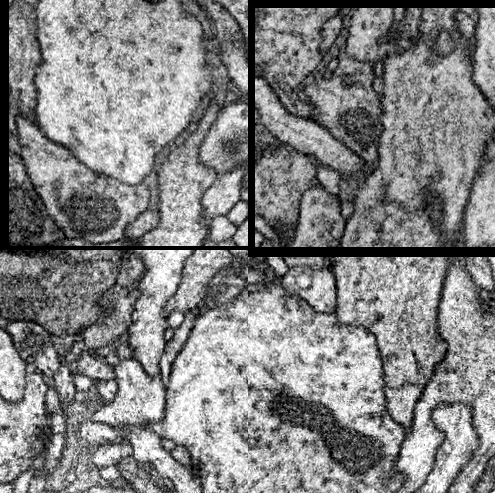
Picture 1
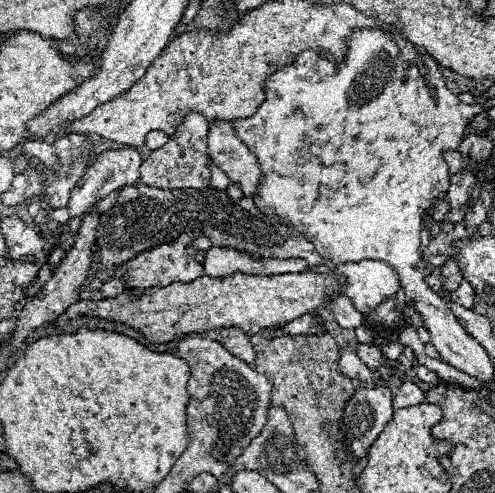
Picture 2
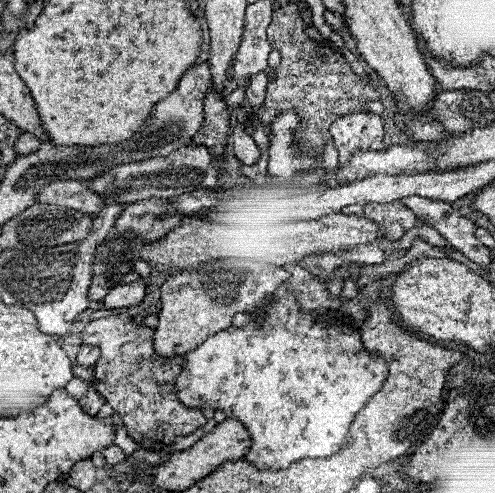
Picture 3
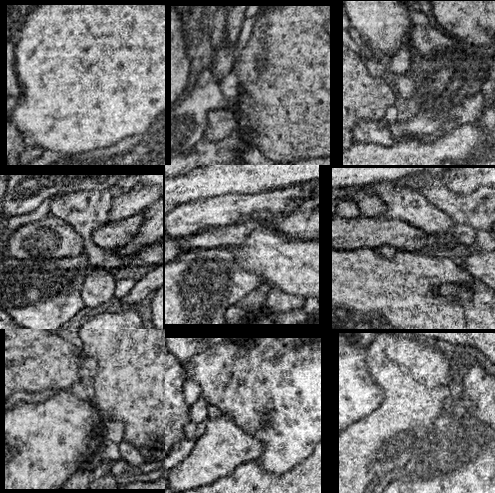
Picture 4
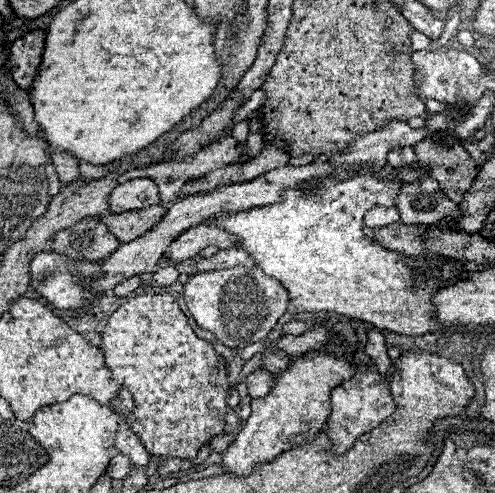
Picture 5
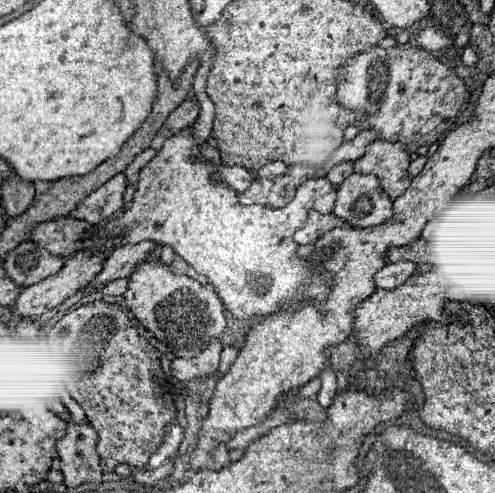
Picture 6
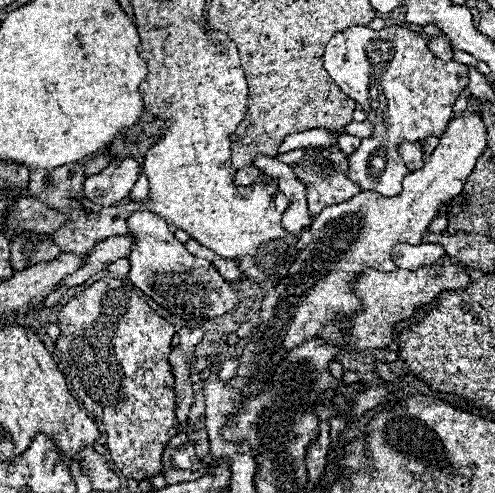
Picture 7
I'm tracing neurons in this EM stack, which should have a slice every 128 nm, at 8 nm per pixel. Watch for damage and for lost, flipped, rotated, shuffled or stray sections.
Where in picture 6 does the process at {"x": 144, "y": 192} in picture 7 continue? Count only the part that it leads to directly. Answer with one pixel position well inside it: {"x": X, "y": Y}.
{"x": 134, "y": 169}

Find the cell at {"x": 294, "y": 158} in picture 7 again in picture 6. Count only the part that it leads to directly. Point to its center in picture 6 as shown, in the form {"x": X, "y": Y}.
{"x": 345, "y": 152}

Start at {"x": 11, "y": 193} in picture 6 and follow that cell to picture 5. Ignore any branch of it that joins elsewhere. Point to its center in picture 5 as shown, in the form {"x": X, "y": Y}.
{"x": 67, "y": 165}

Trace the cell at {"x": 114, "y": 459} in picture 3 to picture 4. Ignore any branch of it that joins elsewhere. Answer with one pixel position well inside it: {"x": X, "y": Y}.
{"x": 131, "y": 454}

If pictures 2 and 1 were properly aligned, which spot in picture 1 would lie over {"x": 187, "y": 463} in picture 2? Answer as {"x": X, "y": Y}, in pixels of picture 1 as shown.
{"x": 29, "y": 137}

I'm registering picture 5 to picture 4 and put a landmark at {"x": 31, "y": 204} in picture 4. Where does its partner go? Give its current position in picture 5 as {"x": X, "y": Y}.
{"x": 73, "y": 194}

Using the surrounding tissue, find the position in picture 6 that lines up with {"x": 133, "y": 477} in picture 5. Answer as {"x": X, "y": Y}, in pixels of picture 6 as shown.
{"x": 80, "y": 477}

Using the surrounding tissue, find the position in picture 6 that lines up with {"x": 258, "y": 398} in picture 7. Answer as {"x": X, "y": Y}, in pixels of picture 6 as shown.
{"x": 241, "y": 420}

